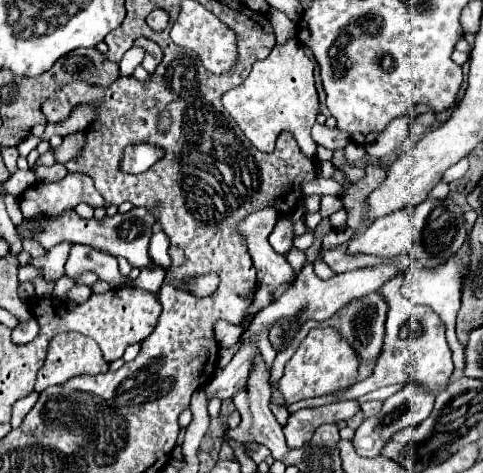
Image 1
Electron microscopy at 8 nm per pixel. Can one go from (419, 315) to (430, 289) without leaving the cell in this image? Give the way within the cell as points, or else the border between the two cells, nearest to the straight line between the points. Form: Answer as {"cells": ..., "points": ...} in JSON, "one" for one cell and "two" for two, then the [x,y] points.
{"cells":"two","points":[[404,271],[404,282],[401,288],[403,294],[410,301],[429,305],[441,317],[443,324],[445,324],[446,339],[452,352],[455,374]]}

